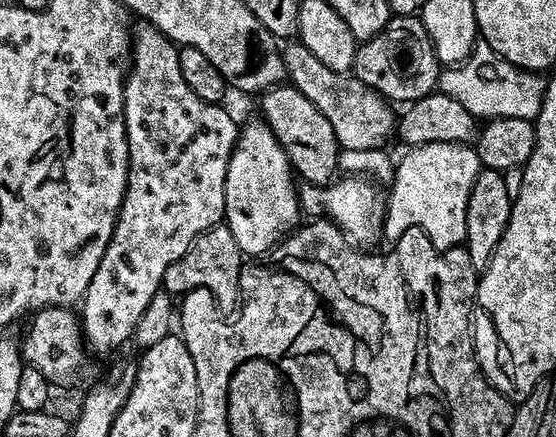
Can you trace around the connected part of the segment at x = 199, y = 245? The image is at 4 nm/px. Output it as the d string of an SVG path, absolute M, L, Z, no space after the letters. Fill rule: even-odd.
M216 226L202 232L191 243L191 249L181 258L177 258L177 262L173 262L169 270L165 270L163 282L166 291L171 292L191 292L194 288L204 288L205 291L211 292L210 299L220 309L231 307L234 309L241 300L239 272L243 269L244 263L245 257L239 251L237 238L233 238L233 234L226 226Z

